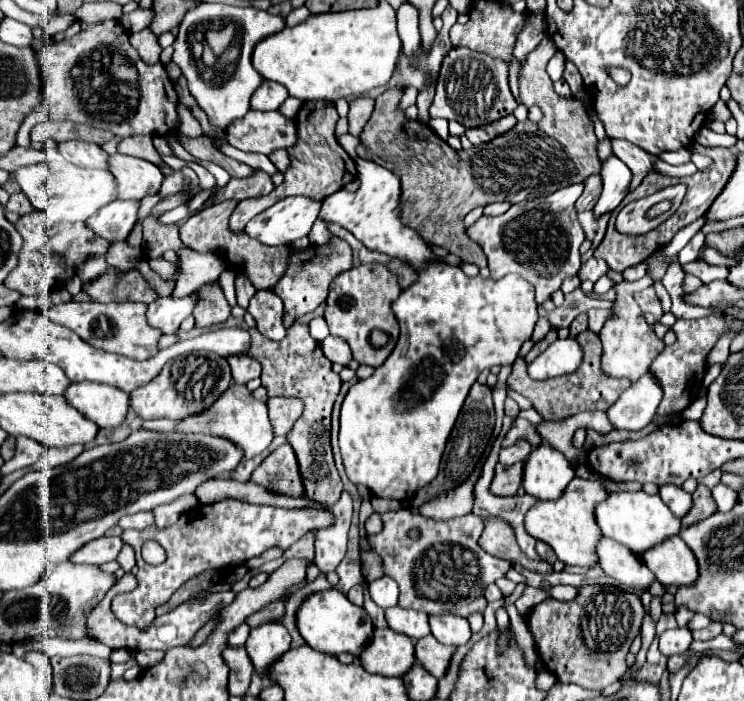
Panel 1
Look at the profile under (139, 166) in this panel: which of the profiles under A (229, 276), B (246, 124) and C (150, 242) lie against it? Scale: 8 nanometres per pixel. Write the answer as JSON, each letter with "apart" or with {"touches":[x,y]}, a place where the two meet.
{"A":"apart","B":"apart","C":{"touches":[149,196]}}

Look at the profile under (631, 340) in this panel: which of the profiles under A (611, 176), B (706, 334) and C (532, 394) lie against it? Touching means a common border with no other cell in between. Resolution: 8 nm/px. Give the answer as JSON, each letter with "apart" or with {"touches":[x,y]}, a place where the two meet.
{"A":"apart","B":{"touches":[656,357]},"C":{"touches":[602,368]}}

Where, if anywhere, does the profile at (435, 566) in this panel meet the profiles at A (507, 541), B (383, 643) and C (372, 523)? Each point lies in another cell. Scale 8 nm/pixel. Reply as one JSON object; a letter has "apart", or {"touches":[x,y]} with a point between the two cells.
{"A":{"touches":[487,551]},"B":"apart","C":{"touches":[382,527]}}

